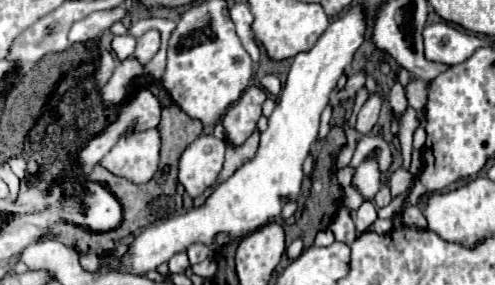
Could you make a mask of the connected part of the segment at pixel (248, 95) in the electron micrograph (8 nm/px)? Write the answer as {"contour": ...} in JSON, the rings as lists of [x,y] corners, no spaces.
{"contour":[[[250,86],[242,98],[230,106],[226,116],[222,118],[226,136],[232,144],[242,144],[252,136],[258,118],[262,116],[262,104],[266,100],[266,92],[258,86]]]}

